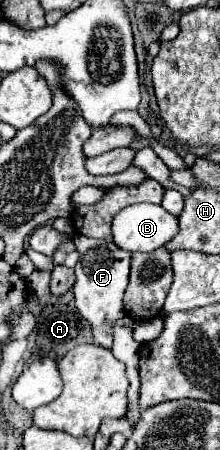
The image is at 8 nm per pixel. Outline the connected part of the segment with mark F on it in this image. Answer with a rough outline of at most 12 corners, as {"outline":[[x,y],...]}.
{"outline":[[77,235],[75,307],[111,349],[131,253]]}

